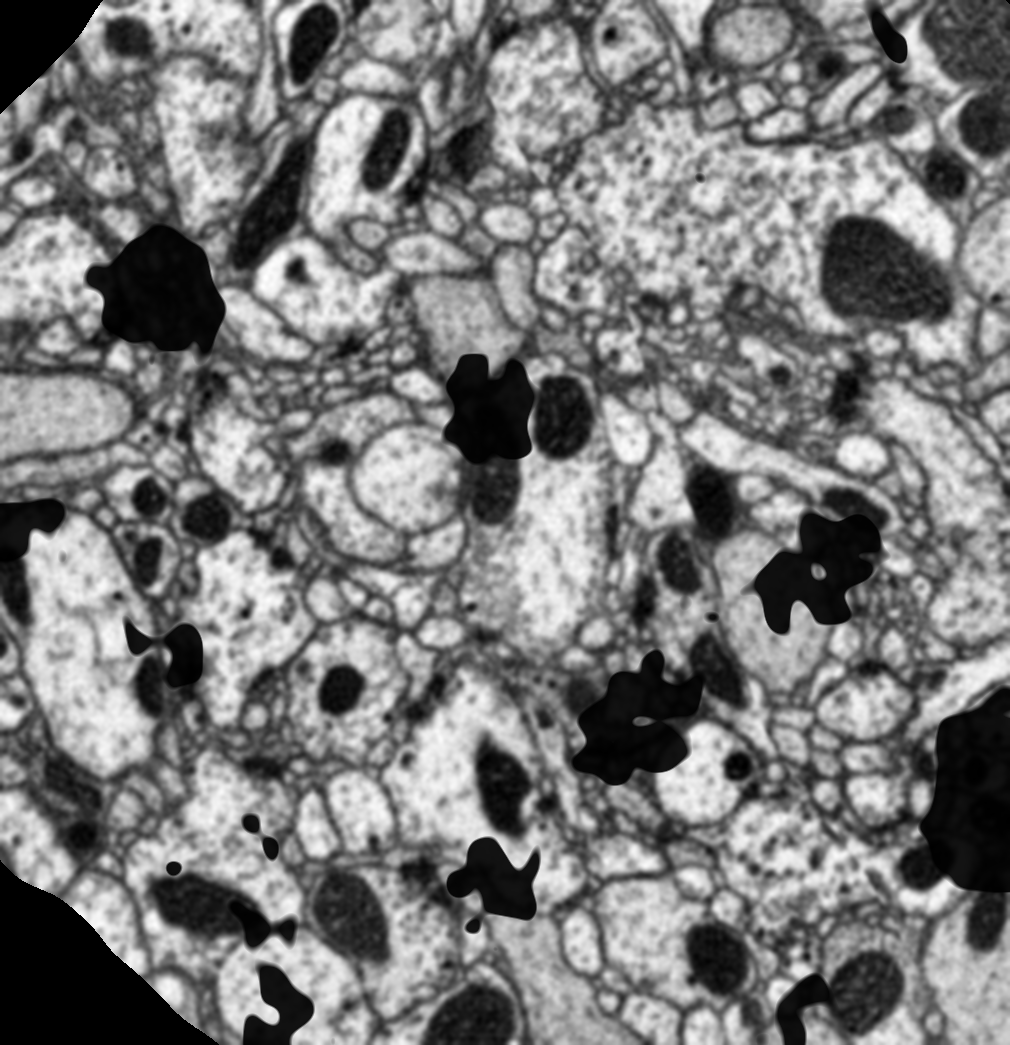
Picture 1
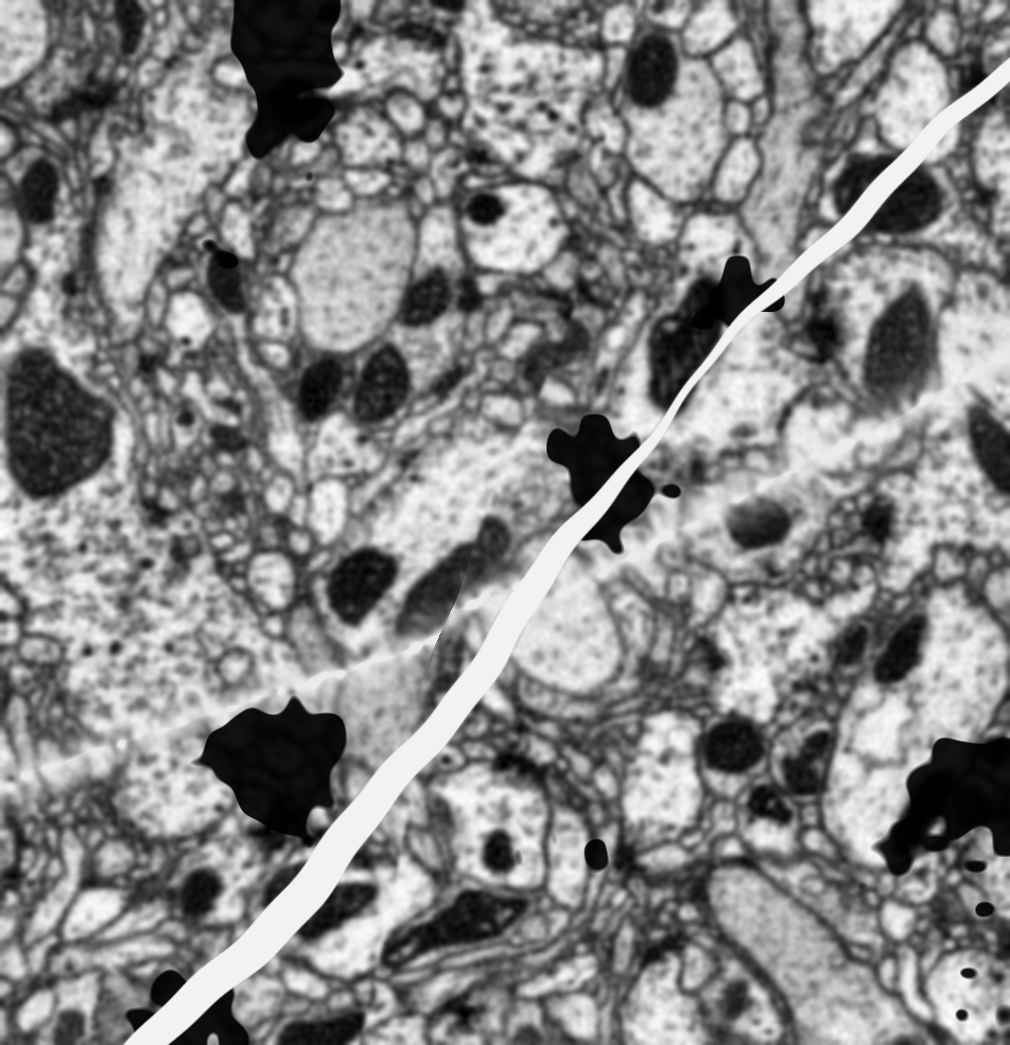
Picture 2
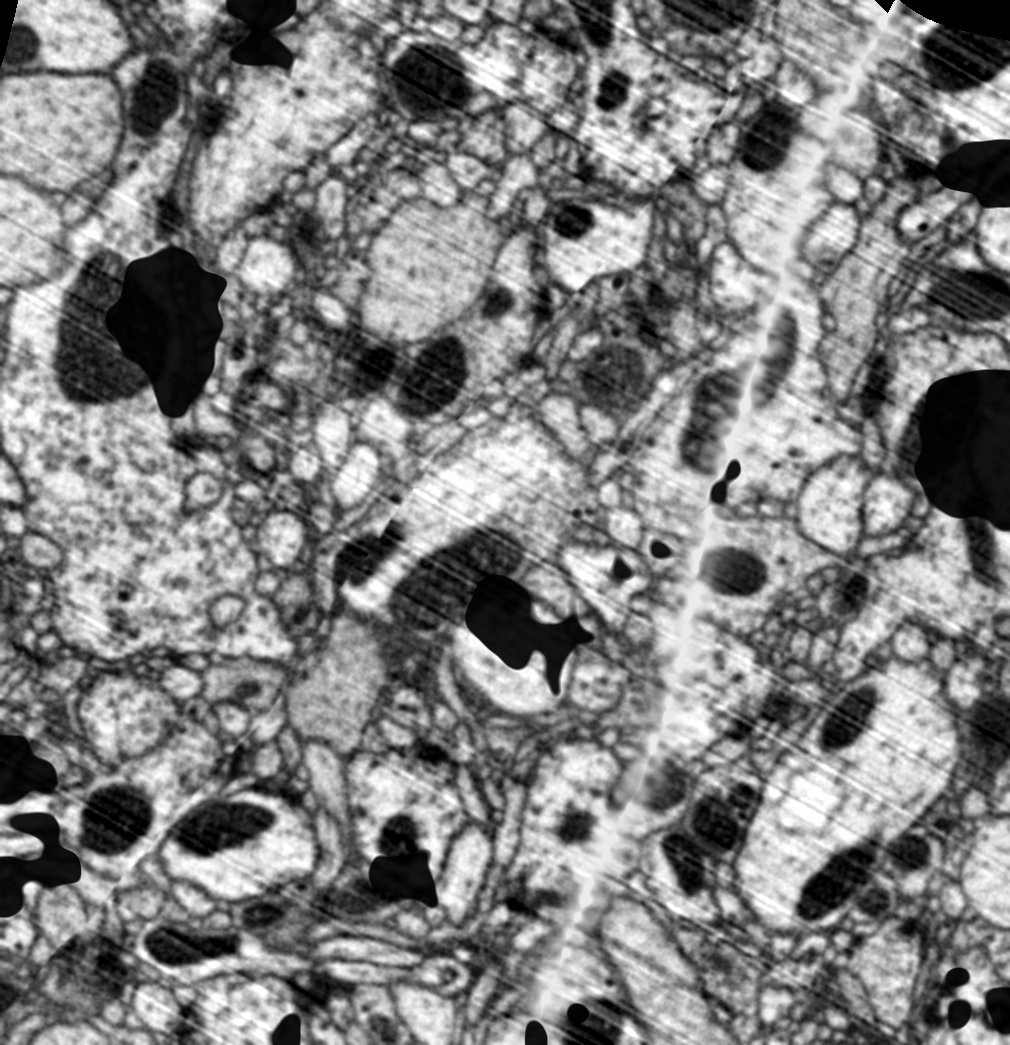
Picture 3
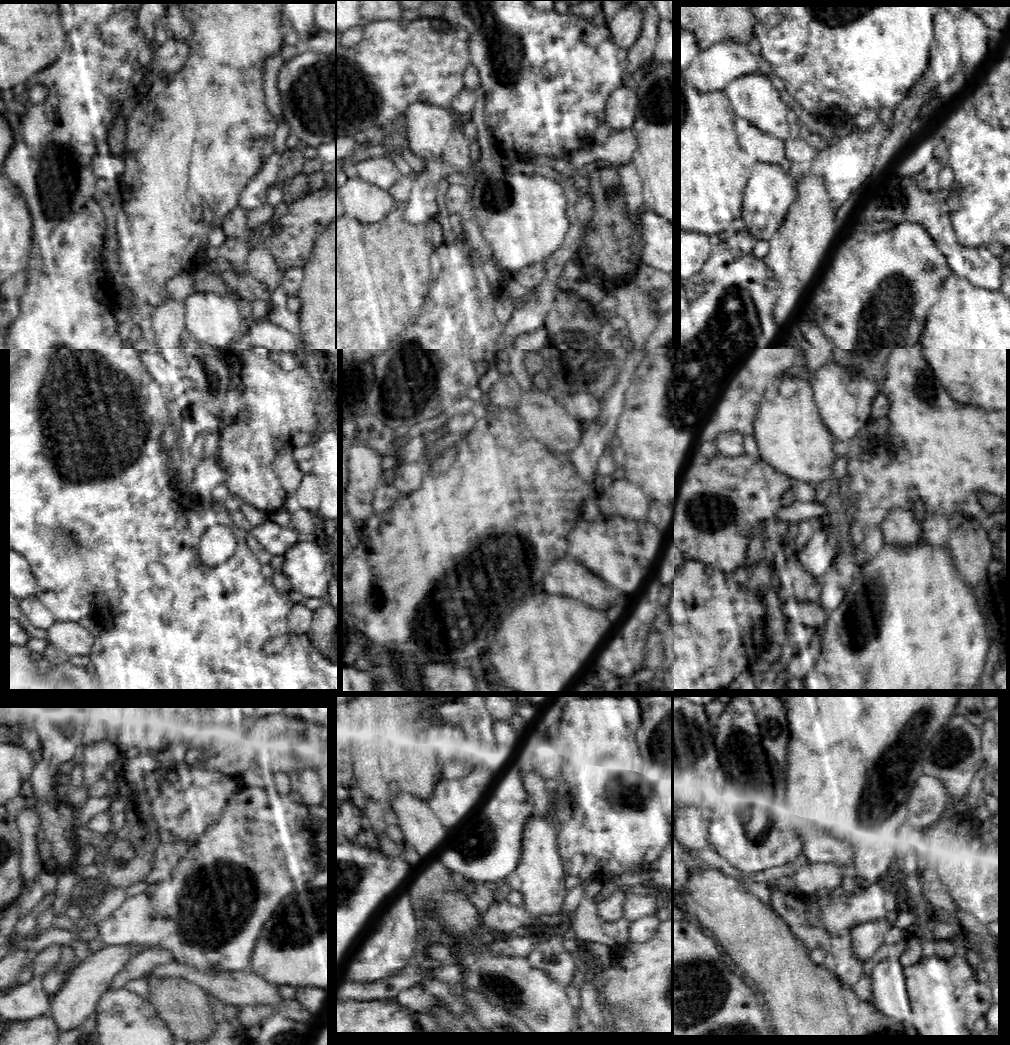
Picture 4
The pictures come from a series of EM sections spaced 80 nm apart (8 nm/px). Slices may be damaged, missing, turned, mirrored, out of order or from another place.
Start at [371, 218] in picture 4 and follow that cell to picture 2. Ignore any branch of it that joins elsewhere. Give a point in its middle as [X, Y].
[331, 195]

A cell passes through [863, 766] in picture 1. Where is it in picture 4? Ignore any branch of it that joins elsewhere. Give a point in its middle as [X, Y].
[428, 126]

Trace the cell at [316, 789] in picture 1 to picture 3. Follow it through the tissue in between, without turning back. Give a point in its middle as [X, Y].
[887, 501]

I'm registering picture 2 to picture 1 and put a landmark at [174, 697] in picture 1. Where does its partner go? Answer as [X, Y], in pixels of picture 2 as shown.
[884, 639]

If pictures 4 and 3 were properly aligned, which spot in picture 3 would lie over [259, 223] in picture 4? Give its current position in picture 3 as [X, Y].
[337, 185]

